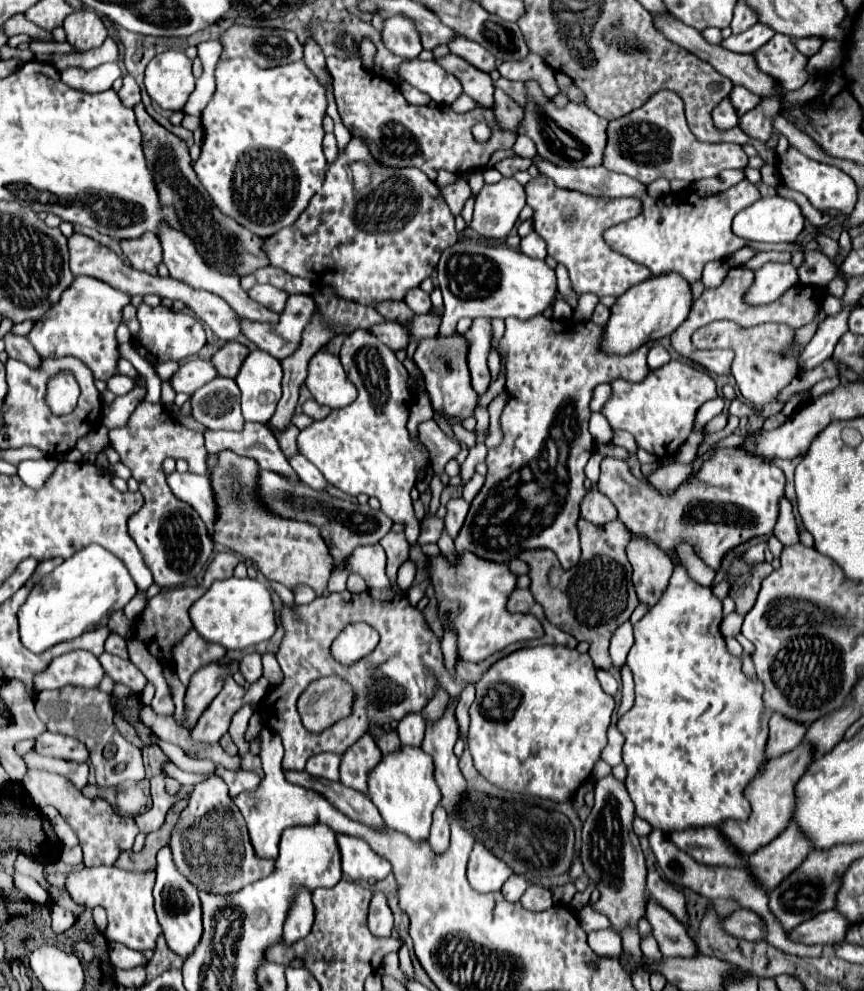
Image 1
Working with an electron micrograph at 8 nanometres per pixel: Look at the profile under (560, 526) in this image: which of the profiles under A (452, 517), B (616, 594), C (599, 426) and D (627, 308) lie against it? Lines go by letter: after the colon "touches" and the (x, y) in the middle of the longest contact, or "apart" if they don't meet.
A: touches (463, 522)
B: touches (556, 555)
C: touches (588, 429)
D: touches (618, 354)

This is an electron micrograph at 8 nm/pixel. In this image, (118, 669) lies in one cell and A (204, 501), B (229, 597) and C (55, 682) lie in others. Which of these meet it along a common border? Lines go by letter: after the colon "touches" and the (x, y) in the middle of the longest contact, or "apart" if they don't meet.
A: apart
B: apart
C: touches (101, 665)

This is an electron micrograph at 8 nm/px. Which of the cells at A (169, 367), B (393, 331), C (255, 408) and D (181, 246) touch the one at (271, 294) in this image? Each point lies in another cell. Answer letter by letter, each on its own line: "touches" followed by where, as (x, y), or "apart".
A: apart
B: apart
C: apart
D: touches (261, 304)

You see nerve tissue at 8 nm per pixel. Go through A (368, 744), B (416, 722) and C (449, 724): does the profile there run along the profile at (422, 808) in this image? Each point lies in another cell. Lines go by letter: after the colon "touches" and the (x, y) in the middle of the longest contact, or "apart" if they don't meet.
A: touches (370, 772)
B: touches (411, 746)
C: touches (433, 772)

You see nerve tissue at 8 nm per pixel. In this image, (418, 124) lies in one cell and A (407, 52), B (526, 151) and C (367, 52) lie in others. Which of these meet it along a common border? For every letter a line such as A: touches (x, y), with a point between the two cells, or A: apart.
A: apart
B: touches (514, 142)
C: touches (364, 66)

